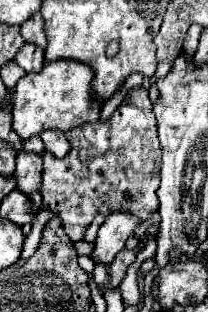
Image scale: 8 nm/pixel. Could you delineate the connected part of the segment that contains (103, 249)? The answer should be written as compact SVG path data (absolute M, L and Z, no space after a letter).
M114 210L106 216L106 222L100 226L92 258L94 262L110 264L114 256L124 248L124 242L134 234L138 226L142 226L144 220L134 216L126 210Z

